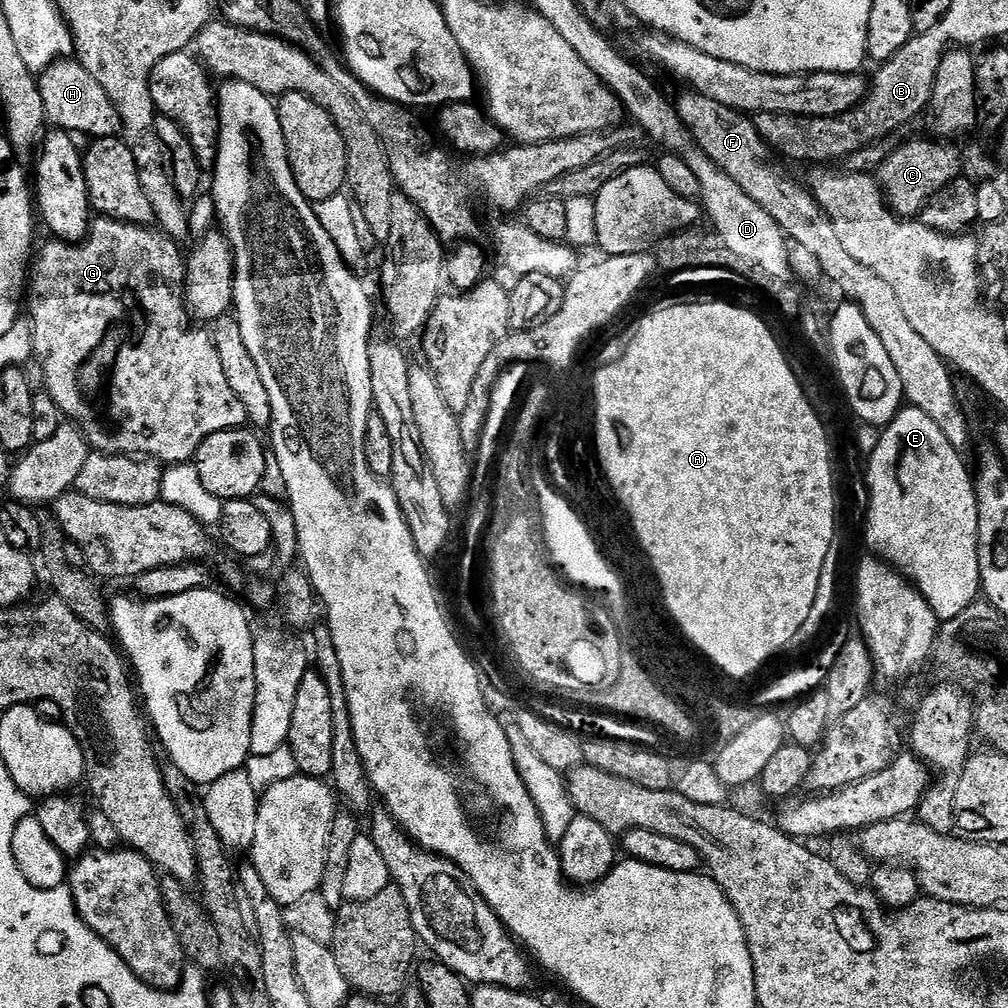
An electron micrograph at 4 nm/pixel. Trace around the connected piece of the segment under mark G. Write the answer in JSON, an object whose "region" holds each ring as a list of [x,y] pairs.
{"region":[[[96,218],[88,229],[87,240],[79,244],[66,244],[62,240],[53,239],[51,243],[41,252],[39,249],[30,268],[30,295],[26,304],[27,307],[32,307],[30,321],[35,355],[44,363],[43,387],[52,395],[54,402],[58,402],[65,417],[79,425],[95,451],[120,456],[139,454],[144,458],[155,458],[164,466],[187,464],[195,457],[198,446],[202,446],[202,442],[210,438],[210,434],[242,428],[248,424],[246,406],[242,406],[242,398],[238,398],[238,394],[230,390],[230,382],[226,382],[226,373],[222,370],[222,361],[218,359],[218,350],[211,331],[204,326],[192,328],[194,320],[182,291],[186,280],[186,256],[185,253],[180,253],[181,245],[177,241],[171,240],[152,226],[127,224],[125,220]]]}

